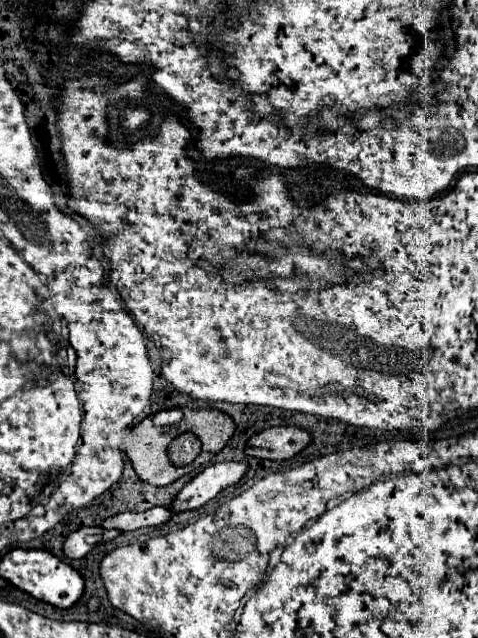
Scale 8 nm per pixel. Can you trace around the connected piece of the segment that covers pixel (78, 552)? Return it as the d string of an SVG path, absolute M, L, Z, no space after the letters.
M73 531L65 543L63 543L63 553L67 559L81 559L89 553L91 545L85 543L85 531Z

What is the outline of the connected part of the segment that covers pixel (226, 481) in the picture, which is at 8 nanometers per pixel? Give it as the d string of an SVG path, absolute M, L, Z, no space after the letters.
M215 463L203 469L195 479L191 479L181 491L175 501L169 505L173 513L199 509L207 501L211 501L219 491L229 485L235 485L247 471L245 463Z

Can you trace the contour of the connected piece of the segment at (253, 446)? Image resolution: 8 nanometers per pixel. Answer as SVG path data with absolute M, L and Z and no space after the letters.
M271 427L249 439L245 455L257 459L283 461L305 449L309 441L311 435L299 427Z

